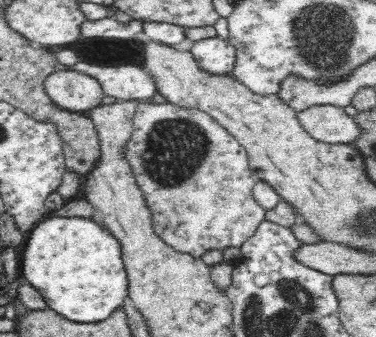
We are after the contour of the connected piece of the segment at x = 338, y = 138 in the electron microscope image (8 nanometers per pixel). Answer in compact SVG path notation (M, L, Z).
M311 105L296 112L299 123L307 133L323 143L350 144L359 135L355 120L345 114L342 107L334 105Z

